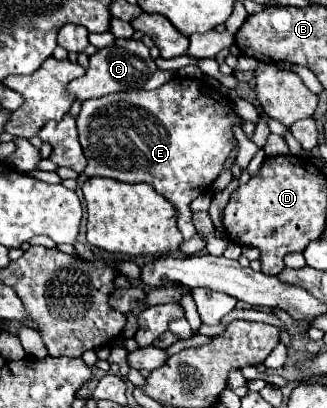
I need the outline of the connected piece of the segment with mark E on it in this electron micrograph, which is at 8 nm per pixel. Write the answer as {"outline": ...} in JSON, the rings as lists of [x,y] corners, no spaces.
{"outline":[[[174,77],[154,91],[140,89],[86,101],[76,117],[80,145],[88,159],[84,175],[152,185],[174,205],[178,229],[184,239],[190,239],[196,233],[190,203],[208,191],[230,153],[238,149],[234,125],[242,127],[242,123],[228,97],[186,77]]]}

